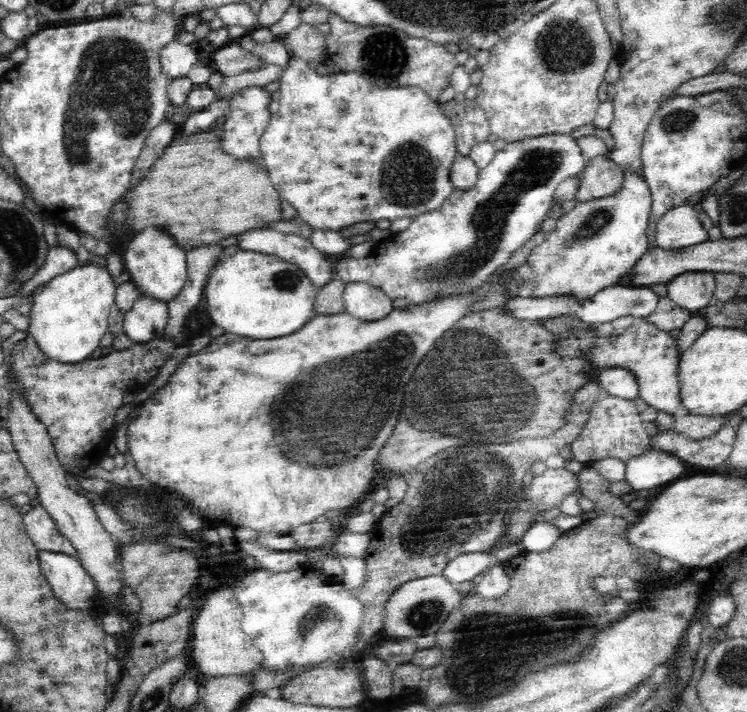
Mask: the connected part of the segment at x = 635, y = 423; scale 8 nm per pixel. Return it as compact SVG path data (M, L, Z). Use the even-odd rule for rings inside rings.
M606 395L592 404L588 422L582 426L576 440L570 442L569 446L573 458L583 464L591 464L604 458L617 458L626 462L650 449L650 436L634 399Z

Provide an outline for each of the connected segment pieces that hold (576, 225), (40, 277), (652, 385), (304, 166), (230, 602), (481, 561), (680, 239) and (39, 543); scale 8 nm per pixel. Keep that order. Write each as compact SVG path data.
M624 168L624 184L614 196L602 199L590 199L588 202L578 203L570 213L562 214L554 232L544 234L546 240L538 244L524 266L517 268L520 274L518 282L518 296L524 297L562 297L569 296L582 304L594 297L600 290L618 285L618 281L628 276L635 266L635 262L648 250L648 222L650 222L652 196L649 185L643 176L633 176L632 172Z
M56 245L50 247L44 266L30 278L28 282L22 284L18 296L26 297L27 294L38 291L41 286L45 285L50 279L59 274L68 272L71 268L77 265L76 254L70 251L70 248Z
M640 316L640 322L624 330L620 338L610 340L606 336L598 336L598 340L592 340L590 349L590 366L594 370L628 369L628 372L632 372L632 376L636 377L639 396L644 402L659 412L667 412L674 416L686 414L680 406L678 338L672 337L670 331L662 331L650 324L644 316Z
M292 56L290 68L284 69L280 77L279 106L280 109L272 115L272 120L263 132L259 142L260 154L264 154L264 166L268 168L270 180L282 198L297 210L297 215L306 221L313 229L328 229L339 231L341 228L352 226L357 222L376 222L377 220L396 220L404 217L417 217L437 209L451 194L455 192L452 185L451 166L455 161L457 146L455 129L451 121L443 114L438 100L434 100L424 90L414 86L408 87L376 87L368 77L358 73L329 74L320 76L314 69L308 67L308 62L299 56Z
M230 588L218 590L204 602L204 608L198 610L194 618L189 656L193 660L196 672L202 672L212 678L218 676L232 676L252 674L260 669L263 654L253 645L252 639L241 628L243 610L234 598Z
M495 550L490 551L472 552L454 558L442 571L442 575L452 584L460 584L461 582L467 586L480 572L493 568L502 562Z
M688 204L670 208L656 224L657 246L666 250L676 250L708 241L708 231L702 227L698 213Z
M40 504L24 514L22 521L28 537L34 542L38 551L56 551L62 554L75 555L76 549L57 528L56 521L48 516Z

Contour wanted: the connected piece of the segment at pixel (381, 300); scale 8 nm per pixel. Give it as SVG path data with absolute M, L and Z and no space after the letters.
M361 282L345 283L343 301L346 313L367 322L387 317L394 310L393 300L382 289Z

